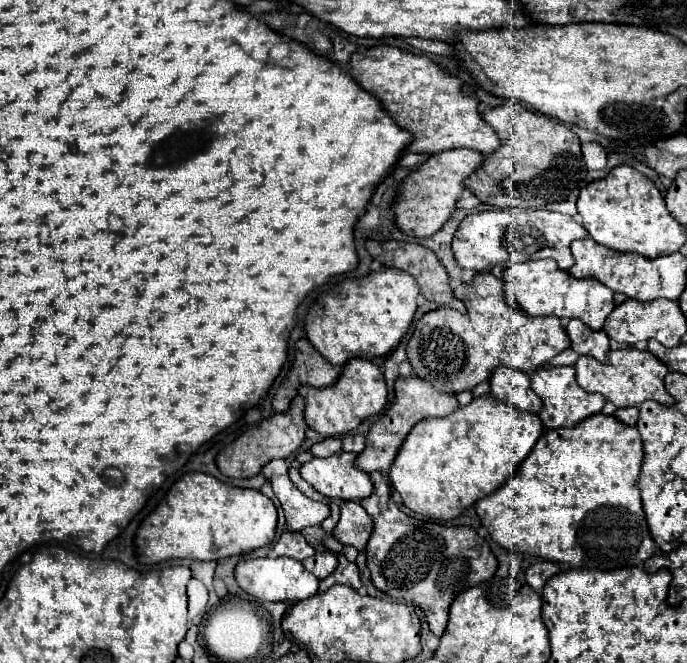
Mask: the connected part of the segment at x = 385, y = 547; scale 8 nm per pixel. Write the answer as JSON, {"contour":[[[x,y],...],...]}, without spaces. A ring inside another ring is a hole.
{"contour":[[[373,472],[373,494],[361,500],[361,506],[373,518],[373,534],[367,544],[367,568],[371,570],[371,582],[377,590],[389,594],[399,602],[411,602],[419,606],[435,636],[443,636],[449,620],[451,602],[465,590],[477,586],[477,582],[489,580],[497,570],[497,558],[491,562],[489,544],[475,534],[469,526],[445,526],[437,522],[423,522],[411,518],[399,510],[391,500],[389,478]]]}

